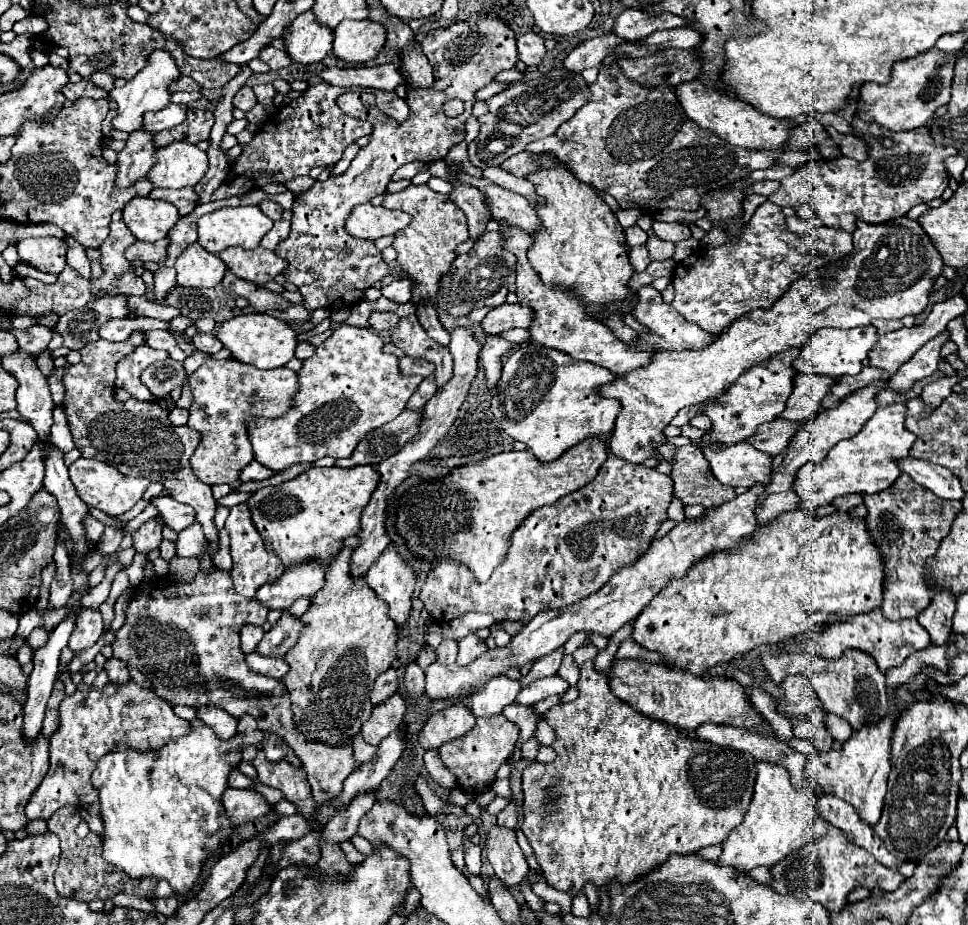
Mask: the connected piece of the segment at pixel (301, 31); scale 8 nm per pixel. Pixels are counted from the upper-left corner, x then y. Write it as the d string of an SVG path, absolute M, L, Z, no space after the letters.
M306 11L292 21L288 37L284 37L288 55L296 63L318 63L332 51L334 29L320 25L314 11Z

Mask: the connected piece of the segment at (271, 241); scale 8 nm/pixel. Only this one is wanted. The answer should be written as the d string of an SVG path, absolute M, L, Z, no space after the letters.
M284 219L282 221L276 221L274 227L262 237L260 245L264 249L274 249L280 241L284 241L288 237L288 233L290 233L290 221L284 221Z

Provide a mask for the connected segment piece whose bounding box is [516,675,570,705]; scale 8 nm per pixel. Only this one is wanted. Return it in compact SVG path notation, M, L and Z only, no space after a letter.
M552 675L552 677L544 677L544 679L538 679L534 683L530 683L528 687L524 687L518 697L516 697L516 703L520 705L534 705L550 695L564 695L566 691L570 689L570 685L558 677L558 675Z

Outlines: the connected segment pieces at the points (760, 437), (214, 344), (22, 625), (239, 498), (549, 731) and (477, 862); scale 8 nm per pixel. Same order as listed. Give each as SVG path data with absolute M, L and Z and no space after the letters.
M774 419L772 423L760 425L756 429L756 433L752 437L748 437L746 441L750 445L754 445L758 451L764 451L768 455L776 455L788 447L788 441L792 439L792 435L798 429L800 429L800 425L792 425L792 421Z
M198 333L192 341L194 341L196 349L202 351L202 353L212 355L212 353L218 353L222 349L222 345L220 345L220 341L218 341L218 337L214 333Z
M32 609L32 611L28 611L28 613L24 613L24 615L20 617L20 621L18 621L18 635L28 637L32 629L42 627L42 625L44 625L44 623L42 623L40 613L38 613L36 609Z
M230 492L223 498L216 501L217 506L225 506L228 508L232 508L240 503L244 503L253 493L245 493L245 492Z
M542 721L542 723L538 725L536 739L538 739L542 745L552 747L552 745L554 745L554 741L556 741L556 733L554 733L554 729L552 729L552 727L550 727L546 721Z
M464 837L464 845L466 845L466 869L470 871L470 875L480 875L480 867L482 867L482 851L478 845L472 845L470 839Z

